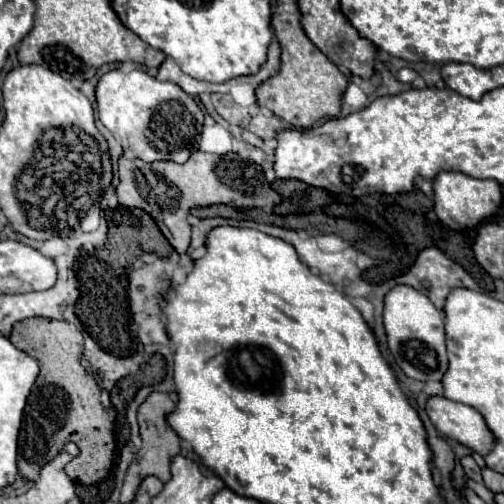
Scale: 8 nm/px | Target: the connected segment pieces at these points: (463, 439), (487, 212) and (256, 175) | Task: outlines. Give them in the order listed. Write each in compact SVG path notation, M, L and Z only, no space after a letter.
M433 396L425 406L433 426L447 438L485 456L493 450L495 438L485 418L471 406L453 402L445 396Z
M441 172L433 180L433 190L435 190L435 214L437 218L451 230L463 232L477 228L481 222L493 218L499 214L503 196L501 196L501 186L495 180L477 180L471 176L465 176L461 172Z
M195 152L185 164L177 162L155 162L143 164L141 160L119 158L119 186L117 186L119 204L131 208L137 204L145 210L161 228L169 244L185 254L191 242L191 226L187 216L193 208L227 204L233 208L265 208L277 206L281 202L279 194L263 180L263 168L255 162L245 162L237 154L215 156L205 152Z

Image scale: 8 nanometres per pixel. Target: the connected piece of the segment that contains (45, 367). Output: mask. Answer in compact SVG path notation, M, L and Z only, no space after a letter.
M29 318L29 320L15 324L15 328L11 332L11 342L19 350L23 350L31 358L35 358L39 362L39 368L41 368L37 382L33 386L33 394L31 394L33 400L27 402L27 406L25 406L25 418L23 418L23 426L21 426L21 434L19 434L17 462L19 462L21 476L25 480L35 482L39 478L41 468L47 462L51 462L67 442L75 442L81 448L81 454L79 454L79 458L75 458L73 462L67 464L69 478L73 482L87 484L87 486L103 482L107 478L107 474L111 472L111 466L115 460L115 410L113 410L113 406L103 408L99 382L93 378L91 372L87 372L81 366L83 334L71 322L49 320L49 318Z

